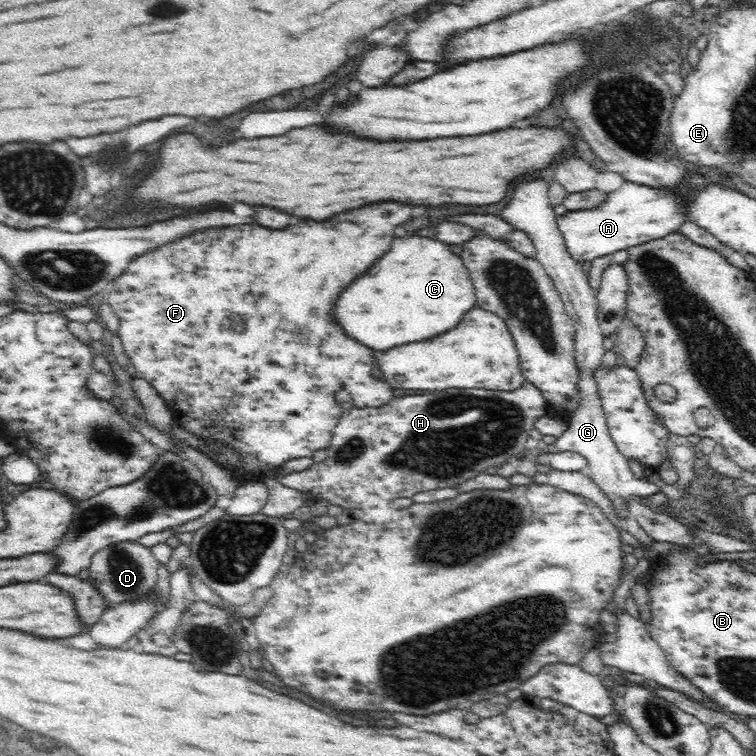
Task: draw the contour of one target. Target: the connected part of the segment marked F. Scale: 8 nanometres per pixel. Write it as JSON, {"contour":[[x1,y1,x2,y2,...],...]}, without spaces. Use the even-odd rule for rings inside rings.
{"contour":[[384,202,378,206,354,210,348,214,332,216,328,220,301,219,299,223,290,223,282,229,262,228,256,224,232,226,224,230,198,230,189,232,186,236,176,237,171,241,156,245,154,250,131,258,125,264,118,276,112,279,116,286,114,292,108,294,108,302,112,310,120,318,120,340,123,349,129,356,136,376,147,380,171,408,173,420,183,426,188,432,193,432,199,438,217,440,224,447,232,449,240,457,240,466,234,468,237,479,252,479,274,472,279,475,279,469,289,461,300,458,311,458,314,452,330,447,330,436,333,435,334,424,342,416,342,406,336,401,336,392,345,390,350,394,354,406,366,408,367,405,382,405,394,396,394,389,384,379,378,379,371,370,370,347,352,340,350,335,342,330,340,324,334,322,334,304,340,292,350,286,358,274,364,274,372,268,378,258,386,253,386,244,394,240,394,228,404,224,412,214,410,206]]}

